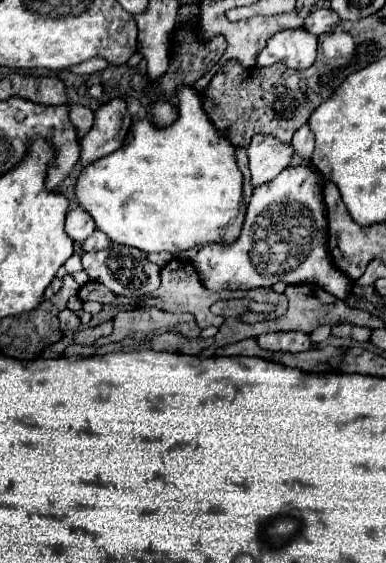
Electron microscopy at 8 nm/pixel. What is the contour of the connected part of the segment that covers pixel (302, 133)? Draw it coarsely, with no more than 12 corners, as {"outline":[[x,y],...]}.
{"outline":[[308,125],[294,133],[292,145],[304,161],[314,151]]}

